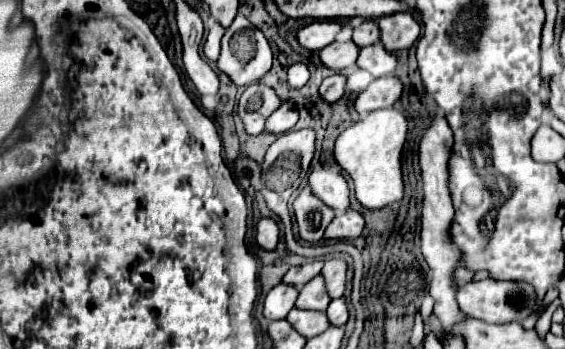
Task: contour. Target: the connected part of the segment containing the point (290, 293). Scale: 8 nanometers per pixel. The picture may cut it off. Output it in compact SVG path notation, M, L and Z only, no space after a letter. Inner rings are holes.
M279 283L277 287L273 287L265 299L265 307L263 307L263 315L267 319L285 319L287 313L295 307L295 301L299 297L299 289L295 285L287 285L287 283Z

